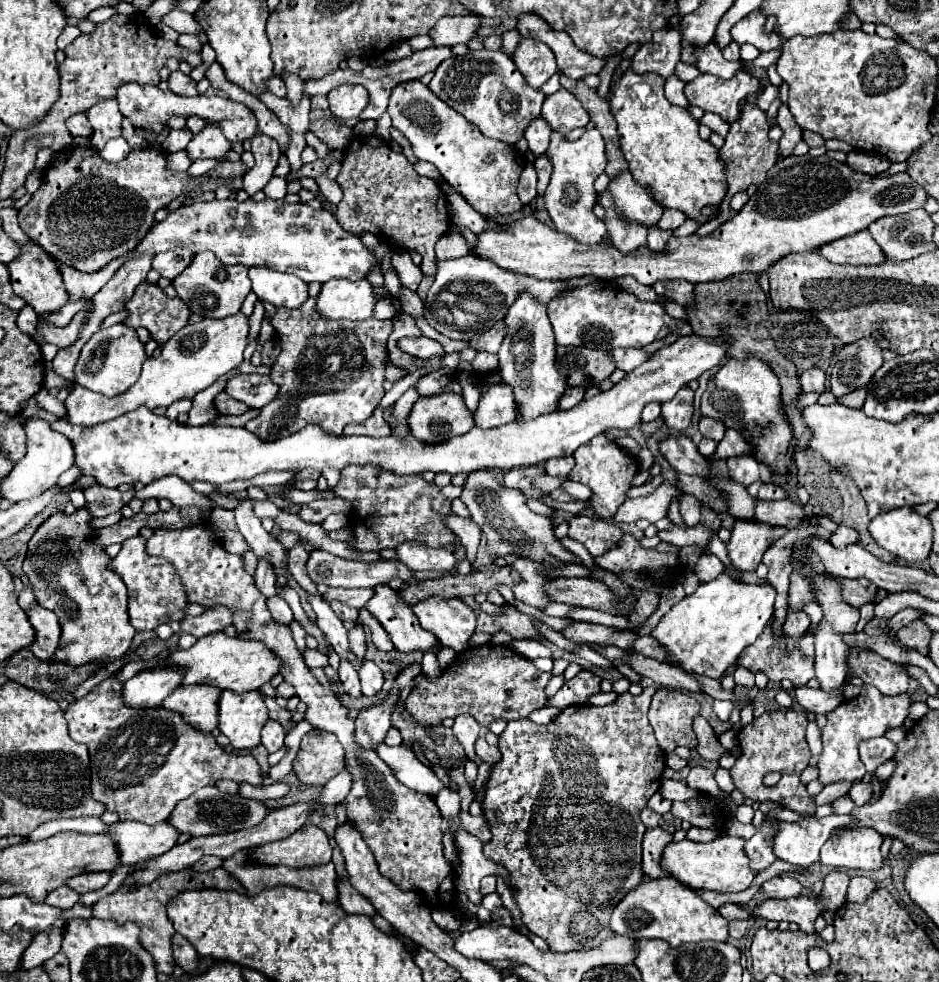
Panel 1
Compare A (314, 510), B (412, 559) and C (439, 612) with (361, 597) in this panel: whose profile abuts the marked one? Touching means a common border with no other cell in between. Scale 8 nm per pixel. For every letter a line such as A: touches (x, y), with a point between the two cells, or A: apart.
A: apart
B: apart
C: apart

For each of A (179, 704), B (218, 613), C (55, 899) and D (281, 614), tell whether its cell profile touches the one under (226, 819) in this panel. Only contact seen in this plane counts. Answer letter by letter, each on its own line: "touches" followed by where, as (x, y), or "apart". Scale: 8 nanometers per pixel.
A: apart
B: apart
C: apart
D: apart

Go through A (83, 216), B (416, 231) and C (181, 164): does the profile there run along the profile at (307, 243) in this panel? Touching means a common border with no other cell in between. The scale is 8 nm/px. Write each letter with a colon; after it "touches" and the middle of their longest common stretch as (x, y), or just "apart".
A: touches (142, 240)
B: touches (343, 229)
C: apart

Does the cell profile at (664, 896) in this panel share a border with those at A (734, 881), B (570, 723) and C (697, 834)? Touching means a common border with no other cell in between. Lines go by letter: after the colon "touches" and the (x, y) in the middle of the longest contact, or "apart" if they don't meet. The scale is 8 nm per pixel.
A: touches (681, 882)
B: touches (617, 904)
C: apart

